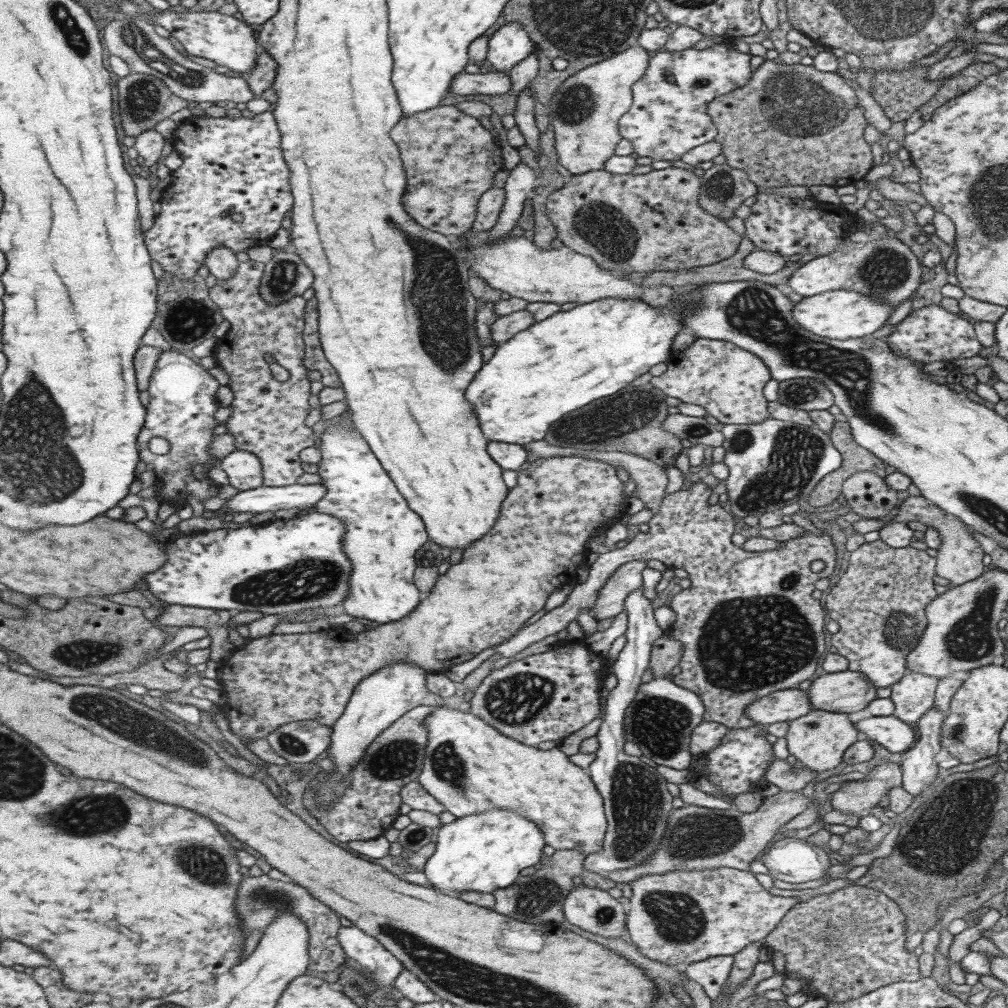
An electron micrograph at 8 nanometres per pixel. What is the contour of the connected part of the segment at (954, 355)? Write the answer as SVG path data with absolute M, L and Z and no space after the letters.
M930 304L912 310L901 322L893 326L893 332L884 338L897 356L927 364L931 361L948 361L972 358L984 347L976 338L973 322L966 316L950 313L940 305Z

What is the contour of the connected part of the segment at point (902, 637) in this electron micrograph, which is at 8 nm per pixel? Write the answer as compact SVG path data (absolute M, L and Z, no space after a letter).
M878 539L862 544L848 561L848 568L822 601L828 616L841 627L831 642L849 660L848 670L864 674L876 689L893 686L906 674L906 656L928 625L927 605L938 597L934 583L937 557L910 545L890 547Z

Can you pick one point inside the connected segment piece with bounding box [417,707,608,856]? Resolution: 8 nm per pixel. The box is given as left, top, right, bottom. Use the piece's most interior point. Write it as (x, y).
(470, 767)

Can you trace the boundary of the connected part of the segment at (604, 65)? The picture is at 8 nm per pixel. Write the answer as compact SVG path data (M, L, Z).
M640 45L601 60L570 76L552 95L547 113L555 135L558 161L572 175L604 169L604 162L615 156L616 146L623 140L619 121L633 104L632 86L644 75L651 54Z

